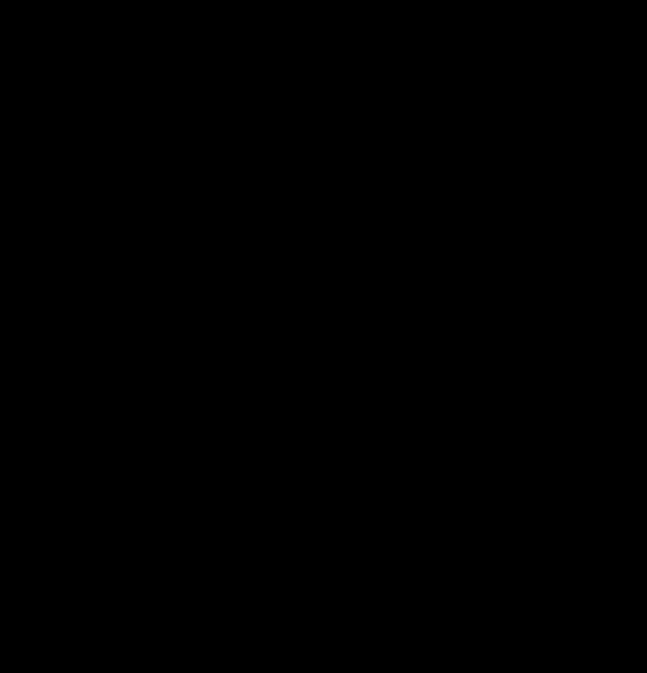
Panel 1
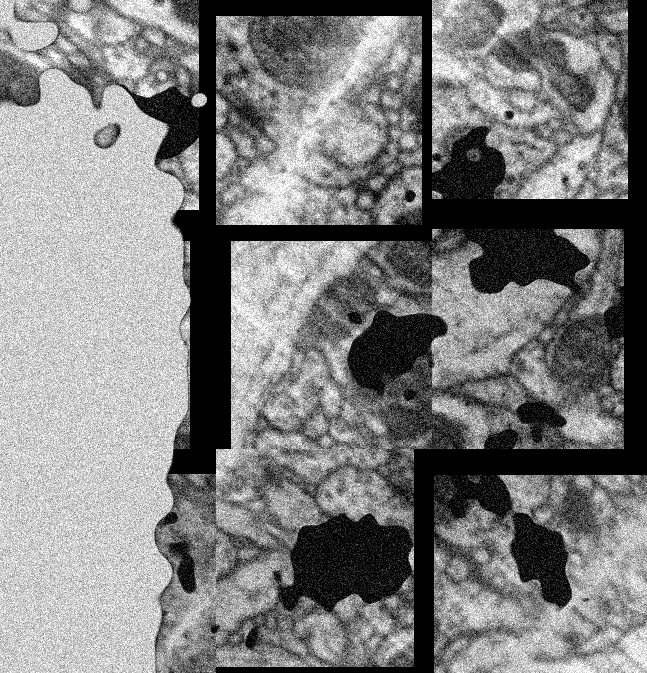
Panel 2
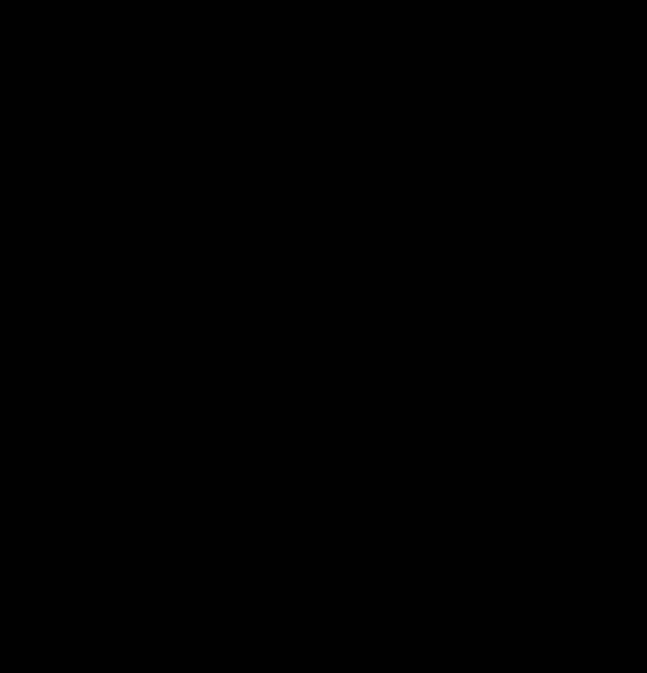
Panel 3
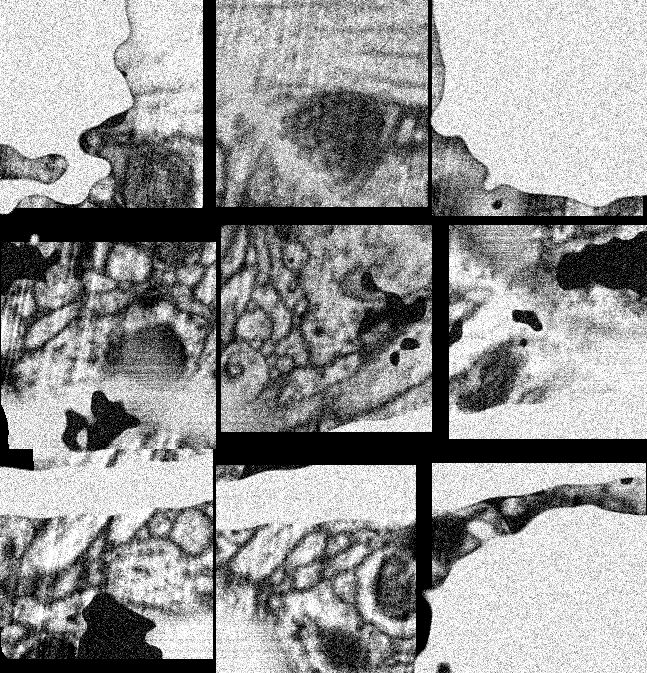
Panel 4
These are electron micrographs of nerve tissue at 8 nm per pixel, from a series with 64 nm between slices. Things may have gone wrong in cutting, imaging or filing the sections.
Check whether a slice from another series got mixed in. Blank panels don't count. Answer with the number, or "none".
none

